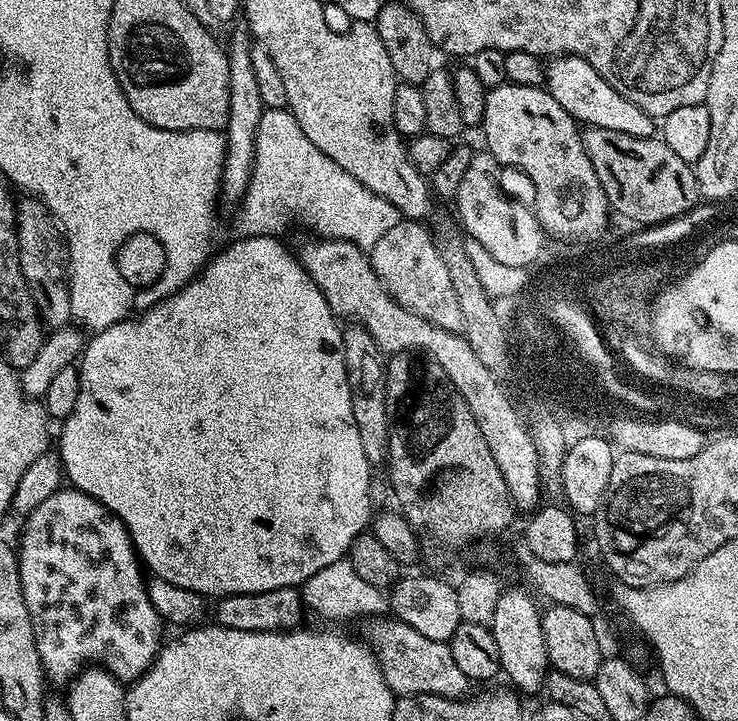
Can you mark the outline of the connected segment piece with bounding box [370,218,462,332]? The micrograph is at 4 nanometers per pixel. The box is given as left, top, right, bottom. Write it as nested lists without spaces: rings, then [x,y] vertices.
[[[401,219],[398,226],[386,230],[378,242],[370,250],[372,268],[378,274],[382,286],[406,310],[418,314],[434,326],[442,330],[460,332],[462,326],[462,310],[458,306],[458,298],[454,294],[454,286],[450,282],[450,273],[446,270],[446,262],[442,262],[442,254],[436,248],[436,242],[431,231],[424,229],[423,223],[414,220]]]

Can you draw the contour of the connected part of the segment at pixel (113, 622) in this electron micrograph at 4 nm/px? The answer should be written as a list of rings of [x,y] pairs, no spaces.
[[[62,486],[54,494],[50,494],[50,498],[46,498],[46,502],[38,502],[38,506],[34,506],[34,510],[27,513],[25,520],[28,521],[24,524],[24,533],[20,536],[20,544],[18,543],[22,598],[26,602],[26,610],[32,619],[38,654],[40,655],[40,661],[44,667],[45,677],[47,677],[51,683],[53,680],[54,683],[63,684],[64,686],[67,685],[85,665],[89,662],[95,662],[99,667],[110,673],[116,680],[121,682],[135,682],[139,680],[140,677],[148,671],[148,667],[156,661],[156,655],[158,655],[162,647],[160,635],[163,634],[164,628],[166,629],[166,624],[158,614],[158,610],[154,610],[154,606],[150,602],[146,583],[146,572],[142,567],[142,560],[140,556],[137,555],[136,547],[132,544],[132,539],[124,523],[122,523],[109,508],[102,506],[102,502],[90,498],[90,494],[79,492],[77,488],[71,486]]]

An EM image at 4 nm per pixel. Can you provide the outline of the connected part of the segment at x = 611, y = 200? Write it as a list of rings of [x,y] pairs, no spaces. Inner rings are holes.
[[[585,127],[582,132],[584,145],[586,146],[586,154],[590,158],[590,162],[594,166],[594,172],[598,174],[598,182],[602,182],[602,190],[608,199],[609,209],[613,213],[616,212],[620,216],[625,216],[628,220],[633,220],[637,226],[651,226],[664,222],[665,220],[674,219],[676,216],[682,216],[688,213],[692,208],[696,207],[701,199],[700,187],[696,181],[696,174],[693,165],[682,162],[682,158],[678,158],[678,154],[674,154],[674,150],[670,150],[670,146],[666,146],[666,142],[662,138],[634,138],[634,134],[618,134],[618,130],[602,130],[601,128]]]

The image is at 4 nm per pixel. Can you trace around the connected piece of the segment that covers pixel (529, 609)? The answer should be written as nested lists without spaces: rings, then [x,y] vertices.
[[[505,587],[498,598],[498,606],[494,610],[494,618],[490,625],[494,642],[498,642],[501,673],[505,677],[508,675],[507,683],[520,694],[536,691],[539,693],[550,671],[541,615],[541,605],[536,605],[522,589]]]

